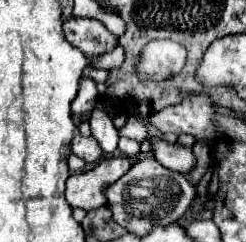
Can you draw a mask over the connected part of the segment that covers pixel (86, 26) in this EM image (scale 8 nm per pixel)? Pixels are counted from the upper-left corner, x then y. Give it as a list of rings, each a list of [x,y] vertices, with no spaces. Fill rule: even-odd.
[[[69,19],[63,23],[65,39],[75,47],[79,47],[87,57],[95,57],[117,47],[117,37],[105,29],[105,25],[97,19]]]

